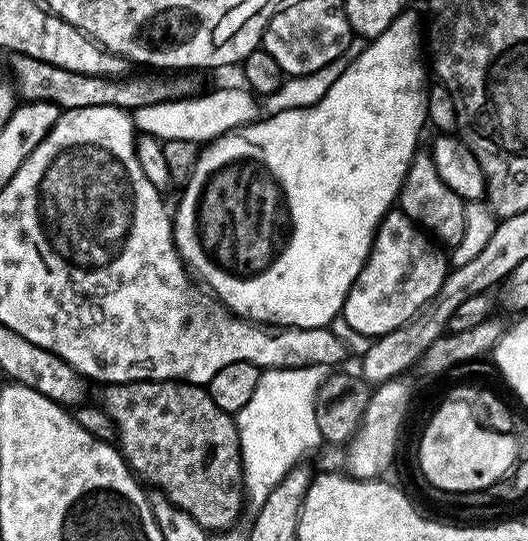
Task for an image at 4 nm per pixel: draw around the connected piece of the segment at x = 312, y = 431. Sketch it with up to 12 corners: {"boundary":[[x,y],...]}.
{"boundary":[[325,365],[260,371],[234,413],[257,510],[324,443]]}

